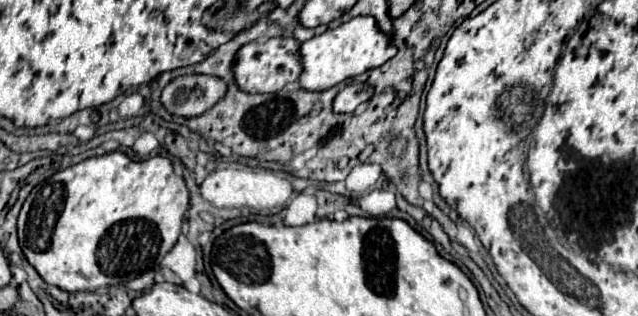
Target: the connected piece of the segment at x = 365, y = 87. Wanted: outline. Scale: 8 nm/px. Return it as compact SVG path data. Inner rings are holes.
M351 83L343 91L339 91L339 95L335 97L333 111L335 113L353 113L355 107L369 101L373 97L373 93L375 93L375 89L369 83Z

